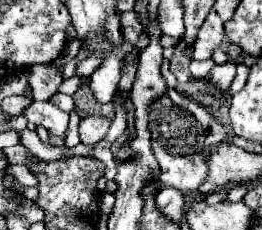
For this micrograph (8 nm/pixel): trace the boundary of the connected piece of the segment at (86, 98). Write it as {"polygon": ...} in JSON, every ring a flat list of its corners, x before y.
{"polygon":[[82,78,82,86,72,94,74,98,74,108,78,112,90,114,90,116,104,116,104,118,114,118,116,114,116,102,106,102,100,104,94,100,92,90,90,90,90,78]]}

